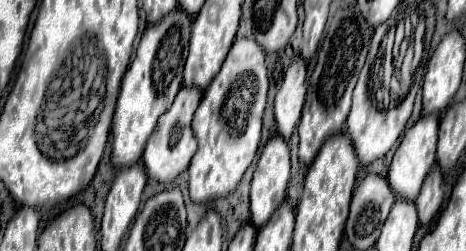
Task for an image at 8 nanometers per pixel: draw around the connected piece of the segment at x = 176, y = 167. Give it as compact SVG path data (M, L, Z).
M182 88L174 100L174 104L170 106L170 110L166 114L162 114L162 118L158 120L158 126L154 130L154 134L150 136L150 142L146 144L146 150L144 150L144 166L146 166L146 172L148 172L148 178L156 180L156 182L172 182L176 180L190 164L192 156L196 154L196 138L192 134L192 128L190 128L190 122L192 122L192 116L198 108L202 100L202 94L198 88Z

